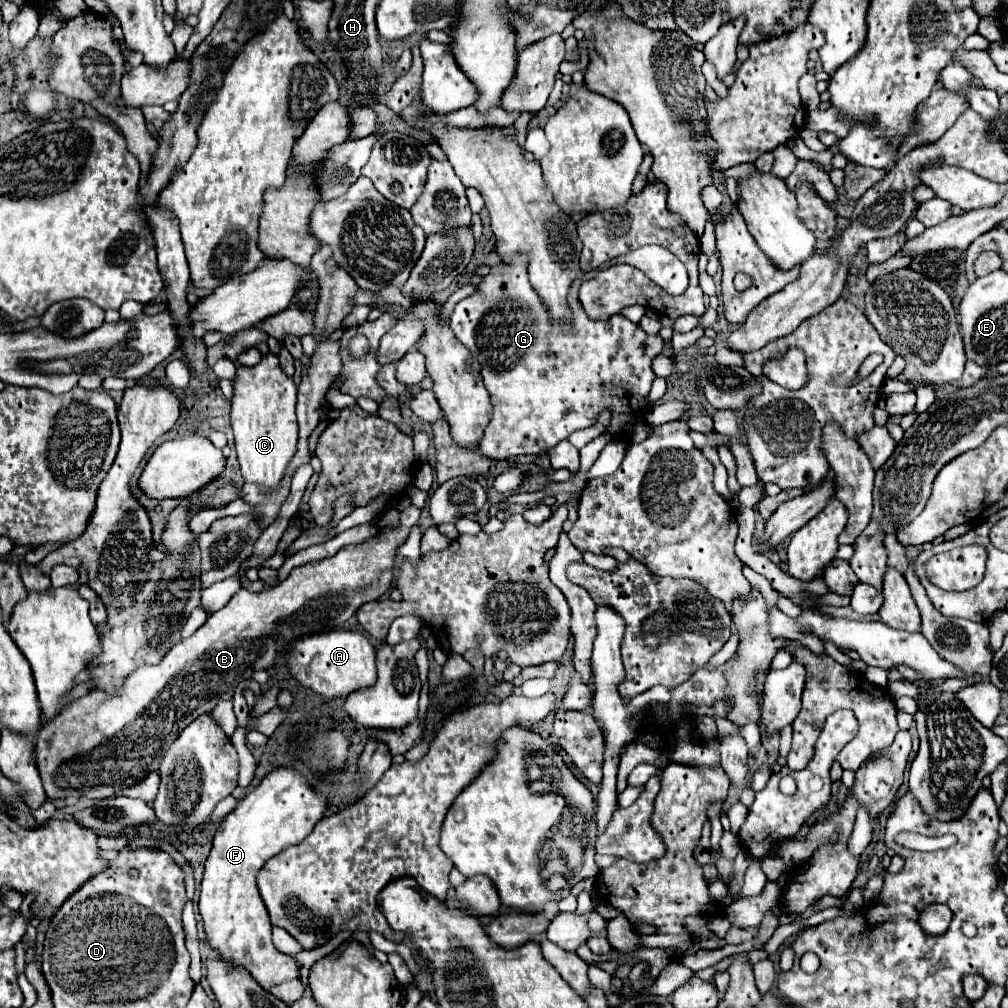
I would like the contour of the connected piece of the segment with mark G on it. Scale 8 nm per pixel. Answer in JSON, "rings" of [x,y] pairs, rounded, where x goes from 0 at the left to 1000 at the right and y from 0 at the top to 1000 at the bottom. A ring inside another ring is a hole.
{"rings":[[[511,252],[505,260],[497,258],[473,282],[473,288],[467,294],[459,296],[447,312],[447,325],[451,333],[467,347],[473,357],[479,357],[479,377],[489,401],[487,419],[475,437],[477,448],[489,456],[543,448],[557,437],[563,437],[570,427],[592,421],[598,407],[606,407],[606,421],[600,429],[606,431],[608,437],[624,440],[628,425],[632,421],[642,421],[640,411],[644,407],[644,401],[640,395],[644,393],[646,381],[650,377],[646,357],[658,347],[658,335],[654,331],[638,329],[634,321],[628,321],[616,312],[610,312],[602,317],[586,317],[580,312],[572,296],[572,288],[576,280],[588,276],[594,268],[582,270],[576,276],[568,278],[563,292],[566,308],[563,315],[564,325],[559,325],[547,315],[539,298],[525,282],[523,262],[525,258],[521,252]]]}

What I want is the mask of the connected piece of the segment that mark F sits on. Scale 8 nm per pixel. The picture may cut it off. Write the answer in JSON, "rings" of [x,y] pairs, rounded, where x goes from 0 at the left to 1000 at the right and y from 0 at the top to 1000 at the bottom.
{"rings":[[[275,762],[223,810],[203,855],[197,905],[209,940],[215,942],[223,954],[245,962],[261,982],[283,996],[297,992],[303,984],[297,964],[299,958],[271,938],[267,907],[257,889],[253,869],[261,857],[283,839],[299,835],[320,812],[322,802],[322,792],[316,790],[297,766]]]}

